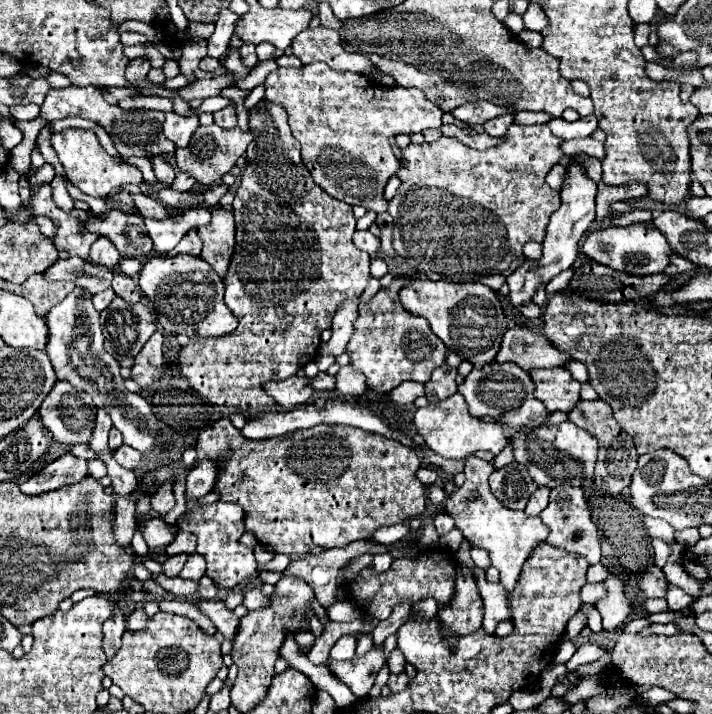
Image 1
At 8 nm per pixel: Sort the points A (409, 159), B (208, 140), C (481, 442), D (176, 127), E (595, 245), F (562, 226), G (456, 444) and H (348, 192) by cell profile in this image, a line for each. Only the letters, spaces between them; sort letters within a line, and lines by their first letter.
A
B
C G
D
E
F
H

